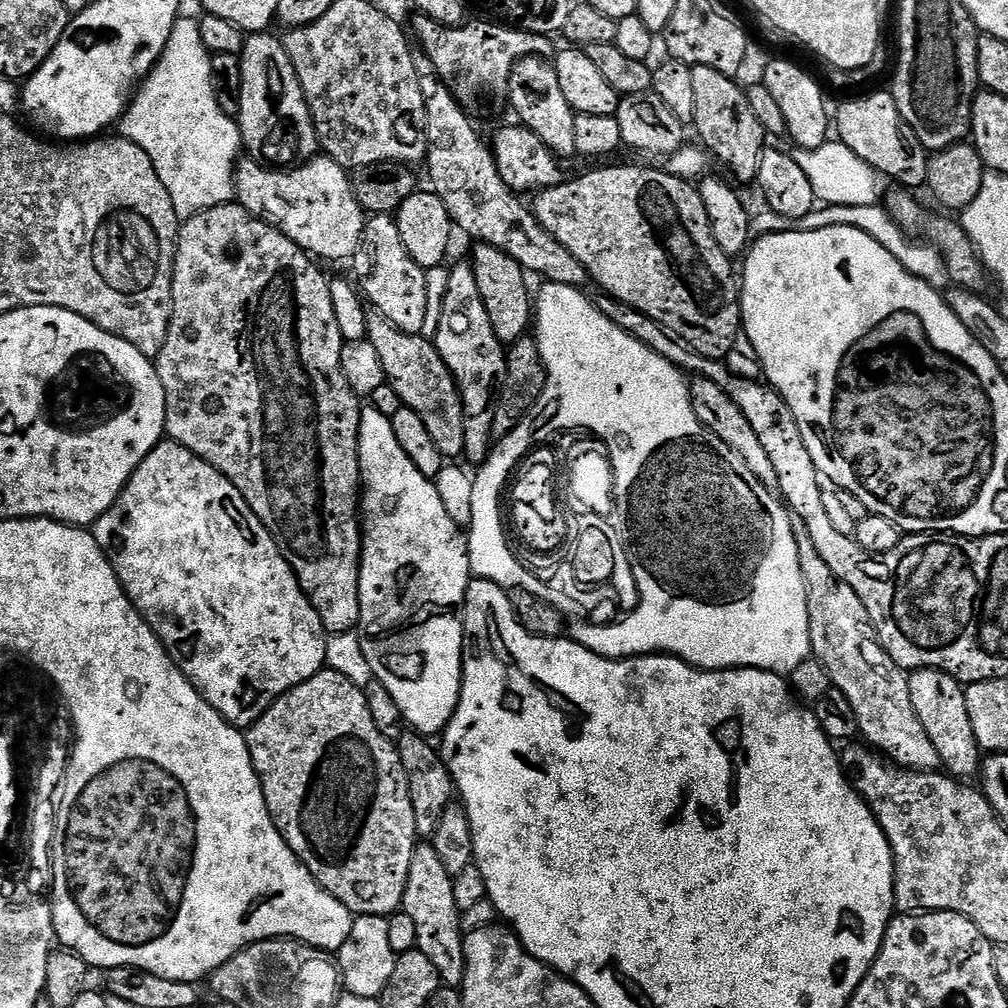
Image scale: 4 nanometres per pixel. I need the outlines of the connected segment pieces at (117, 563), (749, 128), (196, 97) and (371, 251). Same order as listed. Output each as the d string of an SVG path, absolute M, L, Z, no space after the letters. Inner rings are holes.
M167 438L156 444L154 450L150 450L150 454L142 458L142 462L134 470L134 474L128 479L126 486L110 506L110 510L106 510L106 514L96 519L94 535L105 558L110 562L118 582L124 587L124 593L139 610L144 621L152 627L152 633L167 647L168 657L177 664L180 673L200 691L202 699L228 724L241 730L251 728L252 723L262 718L264 711L282 694L306 682L325 667L329 633L325 632L322 618L318 618L311 602L300 589L296 573L286 562L280 547L276 545L266 526L262 526L254 510L250 510L246 498L242 498L239 490L217 468L210 466L190 450L186 450L186 446Z
M698 66L692 69L692 73L696 111L694 129L700 135L699 143L715 159L717 156L742 183L748 184L751 180L753 183L760 175L762 158L766 151L766 133L754 110L750 110L747 91L743 87L739 88L733 77L718 74L718 70L710 66Z
M179 17L167 40L166 50L133 95L128 111L122 117L124 139L133 140L150 154L150 162L154 162L154 170L158 170L158 178L162 178L162 186L166 186L180 222L214 206L233 203L236 195L236 165L242 156L240 126L218 106L213 90L211 57L202 44L199 21L195 17Z
M376 214L365 223L364 233L360 239L360 249L357 250L354 257L355 264L356 276L354 275L354 280L365 301L381 316L386 317L398 330L423 333L426 326L428 278L425 269L420 268L418 262L414 262L414 258L410 258L410 254L406 254L406 246L402 246L402 234L398 234L395 215Z

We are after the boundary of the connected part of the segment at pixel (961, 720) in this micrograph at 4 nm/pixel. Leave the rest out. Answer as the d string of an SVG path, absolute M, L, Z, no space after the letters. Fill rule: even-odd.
M939 668L913 671L908 681L914 710L918 710L918 718L922 718L922 726L926 726L934 750L938 750L941 765L956 778L968 778L964 776L972 776L975 772L977 775L982 768L982 753L974 738L974 726L970 726L970 714L966 712L966 698L960 681L947 676Z

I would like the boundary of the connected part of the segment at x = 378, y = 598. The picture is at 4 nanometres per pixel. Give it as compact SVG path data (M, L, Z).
M370 406L365 407L360 413L360 482L362 485L362 543L360 545L360 577L358 578L358 598L360 599L358 635L362 651L366 656L366 662L370 664L374 679L382 682L382 686L390 690L394 702L398 702L398 710L406 721L407 727L419 732L425 738L436 738L443 733L450 718L456 713L460 697L460 683L464 673L464 622L461 612L468 582L473 579L468 557L468 542L462 528L456 525L447 514L435 483L427 480L418 470L418 466L414 466L414 462L406 458L406 450L398 446L398 438L394 438L394 426L391 419L378 414L378 410Z

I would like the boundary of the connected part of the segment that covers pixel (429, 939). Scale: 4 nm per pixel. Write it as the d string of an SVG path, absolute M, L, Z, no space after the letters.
M417 843L410 858L410 874L406 878L402 910L410 914L418 929L417 949L430 958L434 970L438 970L441 985L459 989L466 974L465 933L460 931L461 913L454 902L453 879L446 866L442 866L442 858L438 858L438 850L434 850L432 843Z

